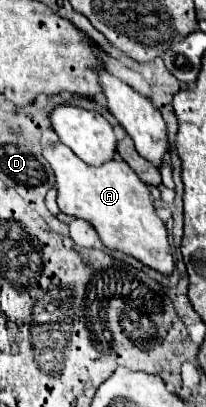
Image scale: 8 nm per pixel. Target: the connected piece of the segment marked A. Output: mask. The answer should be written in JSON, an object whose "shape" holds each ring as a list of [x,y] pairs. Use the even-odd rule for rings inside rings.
{"shape":[[[64,143],[42,145],[42,155],[52,165],[56,175],[58,207],[62,213],[88,221],[106,247],[132,255],[164,275],[172,273],[174,261],[170,255],[166,227],[154,211],[146,183],[138,179],[126,161],[110,159],[98,167],[92,167],[76,157],[76,153]]]}

